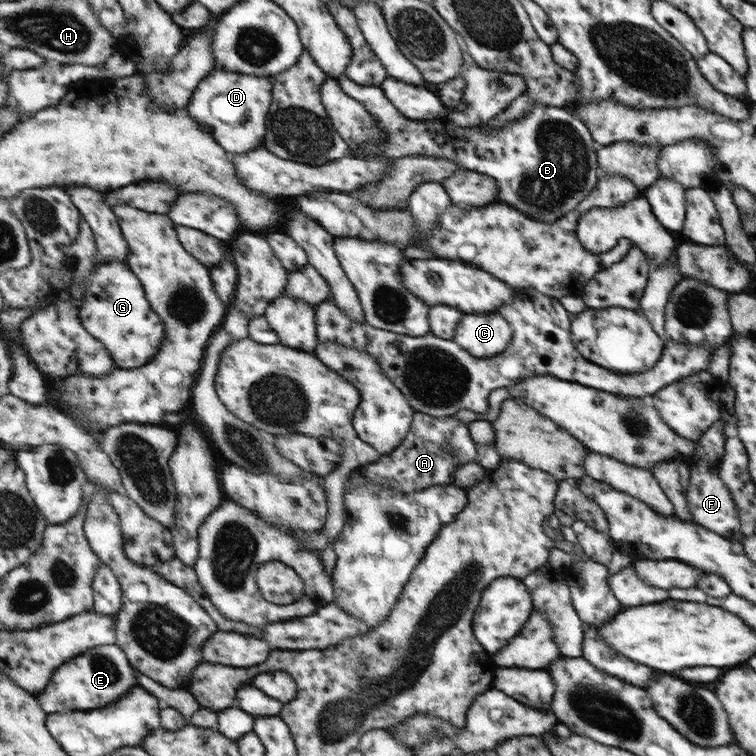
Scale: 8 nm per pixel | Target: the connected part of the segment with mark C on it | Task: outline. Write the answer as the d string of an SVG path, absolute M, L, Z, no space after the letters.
M500 313L465 314L455 328L453 342L472 356L490 359L505 352L515 338L515 330Z

